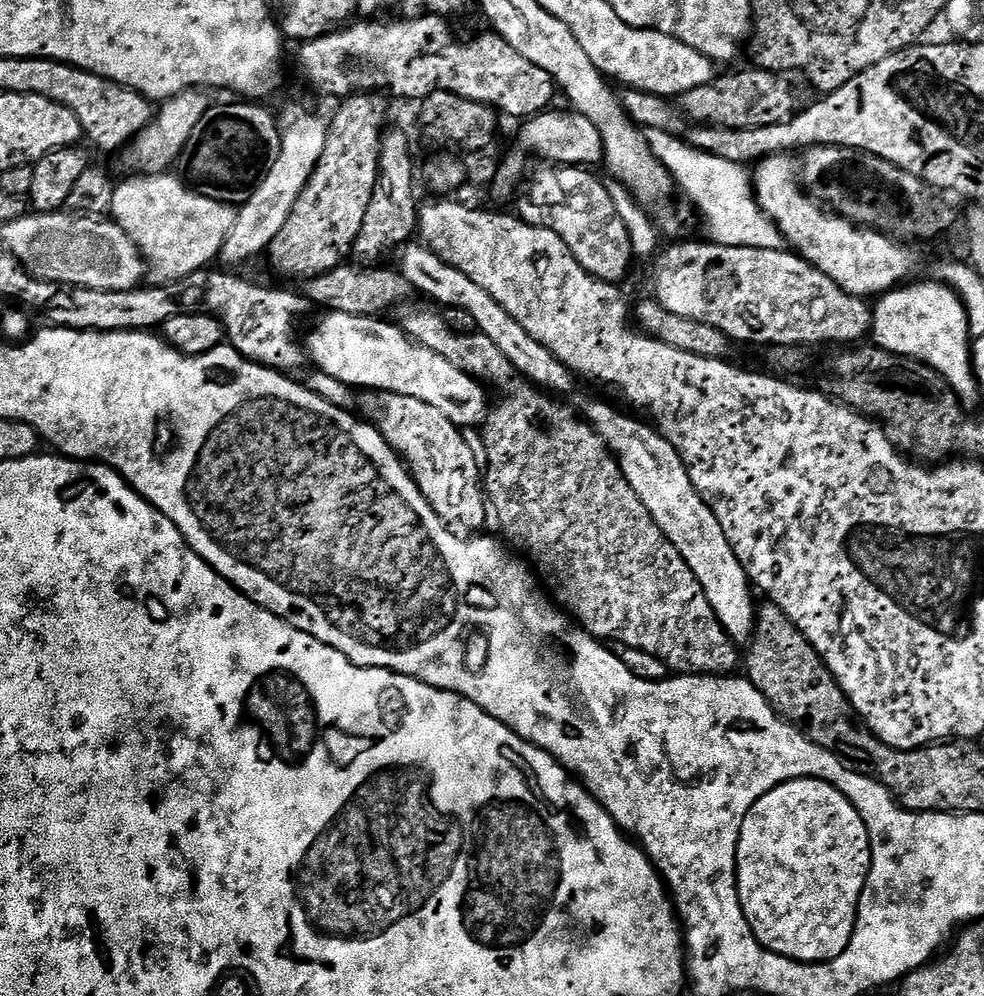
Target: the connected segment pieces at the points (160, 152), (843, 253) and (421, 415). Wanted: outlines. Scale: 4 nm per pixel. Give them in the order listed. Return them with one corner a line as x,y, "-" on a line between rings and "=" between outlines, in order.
187,88
182,94
171,96
155,109
154,118
141,132
132,137
130,143
119,153
120,164
124,168
133,168
140,176
159,176
167,173
172,163
179,161
184,148
194,134
194,126
202,122
202,114
213,107
214,100
207,96
204,88
=
788,154
766,156
755,165
756,172
754,168
756,205
776,223
787,247
822,270
822,274
842,286
846,294
876,298
897,287
916,264
915,254
908,249
911,247
882,232
851,224
835,212
825,210
804,191
798,179
797,165
794,160
792,164
791,158
=
373,391
368,400
368,408
372,411
371,423
384,436
384,440
396,455
404,461
409,472
412,473
412,481
420,488
420,493
426,498
426,502
442,518
447,528
451,528
457,534
476,534
487,520
490,520
490,505
486,499
486,493
482,483
482,464
478,459
478,452
468,445
468,440
463,431
457,428
442,410
429,406
422,402
422,398
410,398
406,394
394,394
393,392

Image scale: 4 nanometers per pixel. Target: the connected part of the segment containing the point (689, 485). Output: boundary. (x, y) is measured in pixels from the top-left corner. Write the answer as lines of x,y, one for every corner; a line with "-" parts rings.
598,400
586,401
578,412
603,438
604,444
620,463
626,482
630,482
634,494
638,494
642,506
650,510
650,518
654,518
662,534
666,534
674,550
682,554
726,634
737,645
747,645
756,625
757,605
752,604
753,589
742,562
738,562
730,542
726,542
726,534
722,534
718,518
714,518
710,506
706,506
698,490
694,490
694,482
690,482
690,474
678,450
674,450
674,446
670,446
668,439
654,430
651,423
643,424
632,416
623,416

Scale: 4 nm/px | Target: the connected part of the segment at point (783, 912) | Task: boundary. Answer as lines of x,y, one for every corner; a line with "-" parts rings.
791,780
779,784
774,790
762,794
754,806
746,814
742,822
742,830
738,838
738,854
736,855
736,889
740,905
744,911
746,922
754,934
754,938
767,952
785,956
791,960
799,960
801,964
825,964
828,960
838,958
846,950
850,938
856,929
856,915
860,909
860,895
868,881
868,872
872,868
872,843
866,830
866,822
862,822
862,814
854,810
854,806
827,780

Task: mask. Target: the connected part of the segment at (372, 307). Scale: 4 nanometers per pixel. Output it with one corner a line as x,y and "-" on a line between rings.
345,262
341,264
339,268
334,268
329,272
322,273
321,276
313,276
311,280
307,281
307,283
303,285
302,292
303,295
307,296
309,301
311,301
313,305
315,305
315,307
317,304
317,306
320,308
329,308
329,310
332,312
340,312
339,315
344,318
348,315
375,316
377,318
380,318
383,317
385,314
388,314
384,312
390,311
391,308
395,306
395,304
401,303
400,305
403,305
405,302
408,302
408,301
403,302
403,300
408,300
411,297
413,298
414,296
414,291
412,289
410,282
406,281
406,279
404,279
404,277
401,275
401,273
398,270
395,270
393,267
392,269
384,268
384,267
385,266
353,266
351,263

